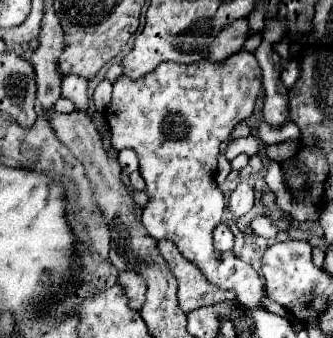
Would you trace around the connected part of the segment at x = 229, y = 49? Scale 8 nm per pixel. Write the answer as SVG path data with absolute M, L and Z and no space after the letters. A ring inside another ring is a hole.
M245 18L229 24L229 28L225 28L225 32L219 32L215 42L209 46L207 60L223 62L227 56L231 56L233 52L241 50L243 42L247 38L247 32L249 32L249 24L247 24Z

